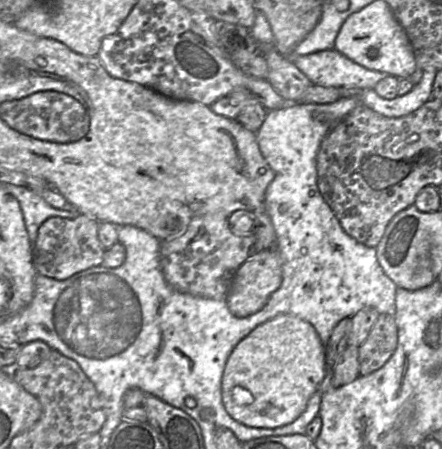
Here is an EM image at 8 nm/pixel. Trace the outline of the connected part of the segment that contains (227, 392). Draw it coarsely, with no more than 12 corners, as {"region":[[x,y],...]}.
{"region":[[281,314],[234,348],[228,414],[277,428],[327,387],[325,345]]}

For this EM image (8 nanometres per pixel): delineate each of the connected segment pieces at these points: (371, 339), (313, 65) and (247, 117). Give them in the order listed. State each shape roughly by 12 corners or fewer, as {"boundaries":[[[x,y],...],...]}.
{"boundaries":[[[380,314],[359,347],[360,376],[394,354],[398,328],[393,315]],[[334,48],[294,55],[313,84],[373,89],[391,76]],[[230,92],[209,107],[254,133],[267,114],[256,99]]]}

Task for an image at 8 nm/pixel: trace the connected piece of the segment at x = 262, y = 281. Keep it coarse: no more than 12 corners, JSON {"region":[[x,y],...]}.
{"region":[[276,248],[236,271],[226,302],[244,318],[282,283]]}

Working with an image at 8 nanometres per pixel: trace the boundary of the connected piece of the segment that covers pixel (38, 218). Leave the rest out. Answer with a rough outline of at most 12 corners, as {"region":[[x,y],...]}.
{"region":[[1,184],[15,197],[33,249],[48,218],[71,219],[76,211],[54,208],[28,188]]}

